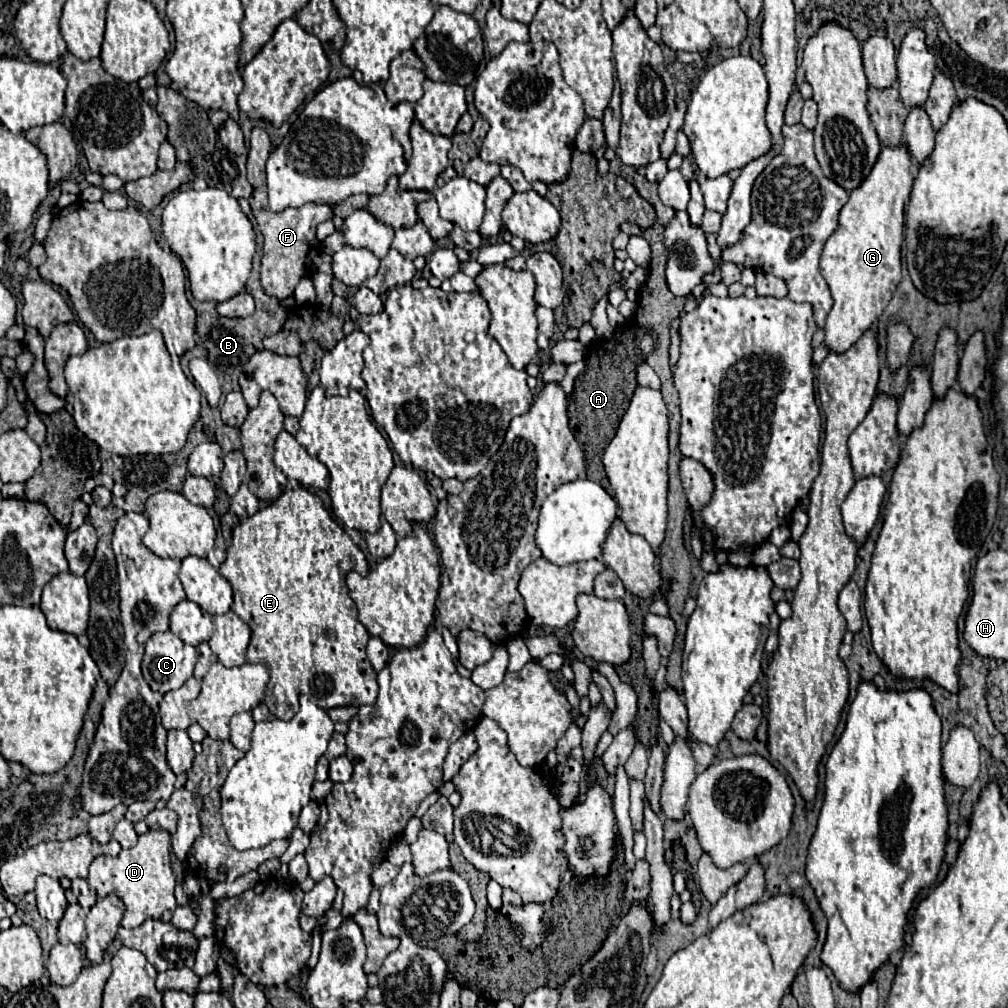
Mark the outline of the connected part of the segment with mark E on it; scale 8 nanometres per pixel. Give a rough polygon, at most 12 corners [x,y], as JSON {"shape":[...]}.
{"shape":[[305,488],[233,530],[219,572],[295,716],[377,700],[345,584],[365,554]]}

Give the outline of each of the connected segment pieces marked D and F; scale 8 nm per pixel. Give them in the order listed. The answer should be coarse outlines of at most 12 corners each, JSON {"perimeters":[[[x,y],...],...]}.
{"perimeters":[[[139,836],[119,856],[89,866],[97,896],[125,904],[123,928],[169,922],[171,836]],[[253,128],[247,180],[265,238],[261,286],[289,298],[319,252],[317,224],[343,219],[325,204],[271,212],[271,140]]]}

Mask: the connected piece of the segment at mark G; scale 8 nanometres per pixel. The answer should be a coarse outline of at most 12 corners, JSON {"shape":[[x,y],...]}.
{"shape":[[881,146],[839,210],[821,276],[845,352],[901,280],[913,158]]}

